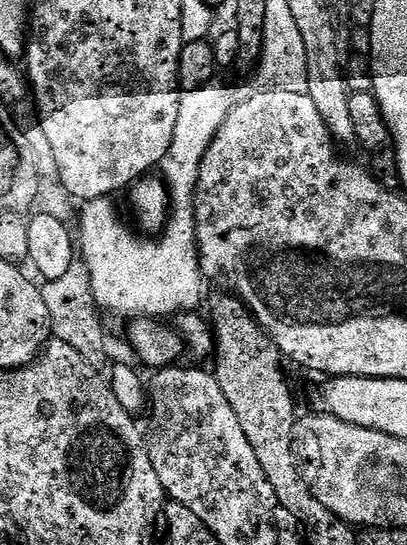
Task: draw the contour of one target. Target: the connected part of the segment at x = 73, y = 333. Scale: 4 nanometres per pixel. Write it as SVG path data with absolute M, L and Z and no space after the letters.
M82 260L73 261L63 276L51 279L41 290L50 311L53 337L77 348L88 362L101 364L106 358L106 334L101 318L103 315L93 294L91 270L87 263Z

